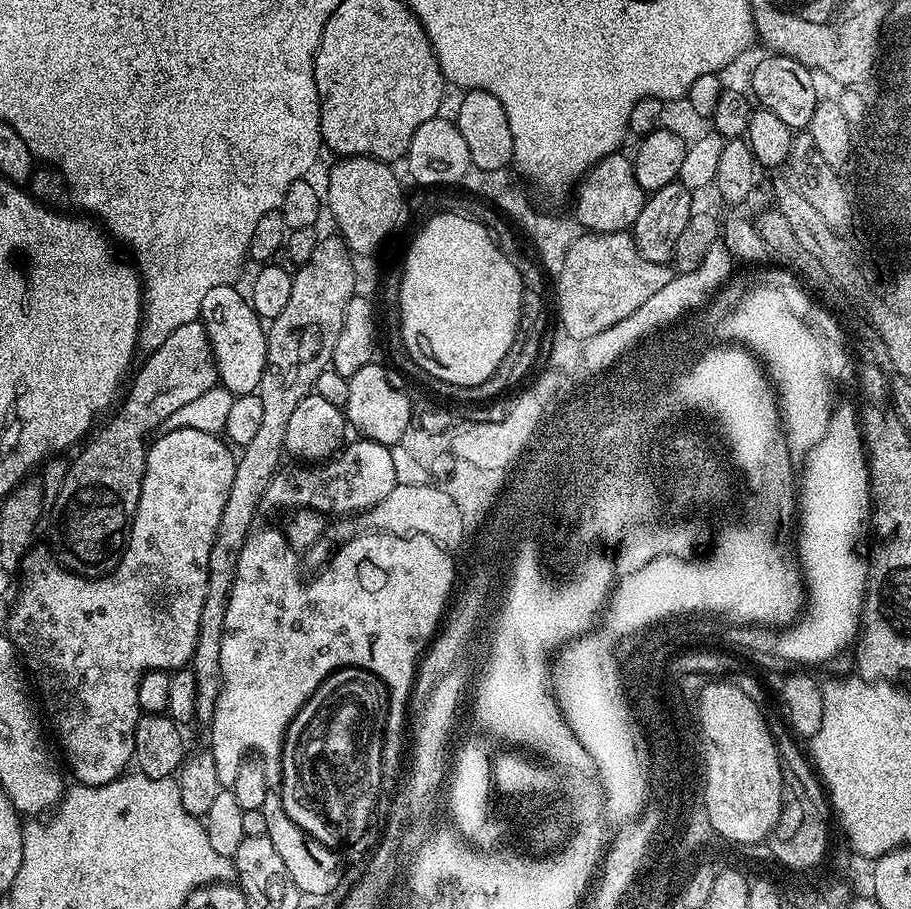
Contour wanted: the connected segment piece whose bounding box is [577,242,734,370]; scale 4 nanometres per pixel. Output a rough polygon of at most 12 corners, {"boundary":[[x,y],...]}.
{"boundary":[[720,242],[579,347],[593,370],[683,321],[733,279]]}

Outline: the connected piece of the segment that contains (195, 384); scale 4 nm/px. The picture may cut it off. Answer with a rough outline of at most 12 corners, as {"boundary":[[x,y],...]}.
{"boundary":[[200,320],[131,377],[75,453],[51,555],[95,578],[124,553],[146,441],[218,384]]}

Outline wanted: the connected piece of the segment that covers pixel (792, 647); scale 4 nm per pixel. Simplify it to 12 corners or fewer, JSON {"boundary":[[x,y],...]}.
{"boundary":[[857,409],[807,455],[801,626],[773,657],[823,665],[857,639],[870,508]]}

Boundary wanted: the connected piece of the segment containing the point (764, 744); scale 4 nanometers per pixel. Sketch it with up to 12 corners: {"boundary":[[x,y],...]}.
{"boundary":[[710,688],[708,810],[721,841],[771,836],[784,769],[739,690]]}

